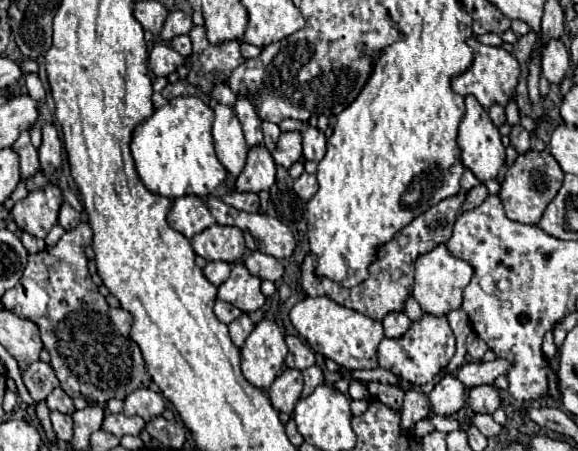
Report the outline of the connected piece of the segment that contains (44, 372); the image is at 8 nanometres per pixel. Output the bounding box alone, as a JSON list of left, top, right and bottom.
[23,361,59,401]

